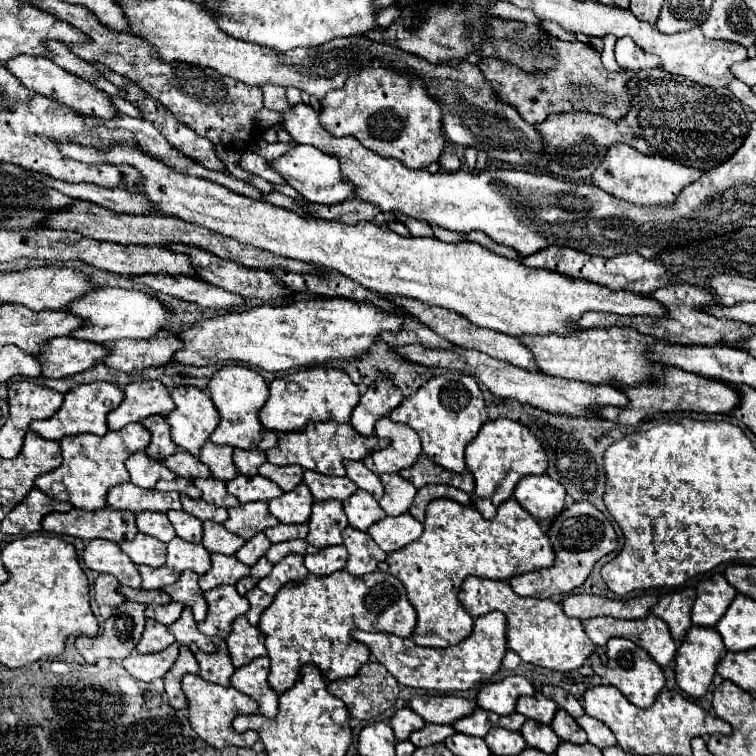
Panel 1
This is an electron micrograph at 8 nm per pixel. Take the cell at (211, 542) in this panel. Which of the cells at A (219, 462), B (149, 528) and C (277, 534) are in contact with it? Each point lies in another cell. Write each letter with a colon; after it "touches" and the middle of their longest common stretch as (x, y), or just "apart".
A: apart
B: apart
C: apart

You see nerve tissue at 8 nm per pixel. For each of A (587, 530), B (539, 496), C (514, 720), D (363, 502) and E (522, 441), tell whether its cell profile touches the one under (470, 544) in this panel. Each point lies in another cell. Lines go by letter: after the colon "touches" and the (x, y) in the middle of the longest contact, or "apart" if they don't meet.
A: touches (542, 567)
B: touches (524, 509)
C: apart
D: apart
E: touches (481, 513)

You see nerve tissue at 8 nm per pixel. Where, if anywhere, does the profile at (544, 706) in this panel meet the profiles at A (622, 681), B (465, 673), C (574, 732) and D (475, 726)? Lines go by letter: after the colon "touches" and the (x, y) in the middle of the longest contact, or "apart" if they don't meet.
A: apart
B: apart
C: touches (553, 716)
D: apart

